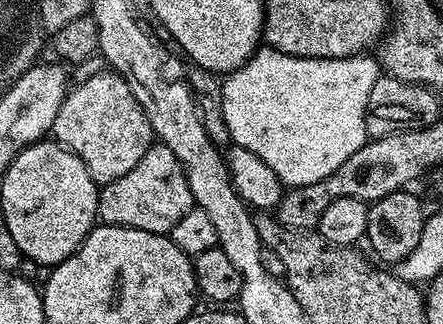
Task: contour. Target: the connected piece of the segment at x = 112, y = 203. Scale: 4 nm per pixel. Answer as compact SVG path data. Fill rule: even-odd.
M152 145L145 157L141 157L141 161L137 161L137 165L133 165L133 169L125 173L125 177L117 177L111 183L102 184L97 219L100 224L108 227L128 227L167 235L173 229L173 225L177 225L177 221L181 221L181 217L185 217L185 213L189 213L189 209L194 206L195 198L191 196L189 181L185 177L183 166L177 161L177 157L173 157L173 149Z

